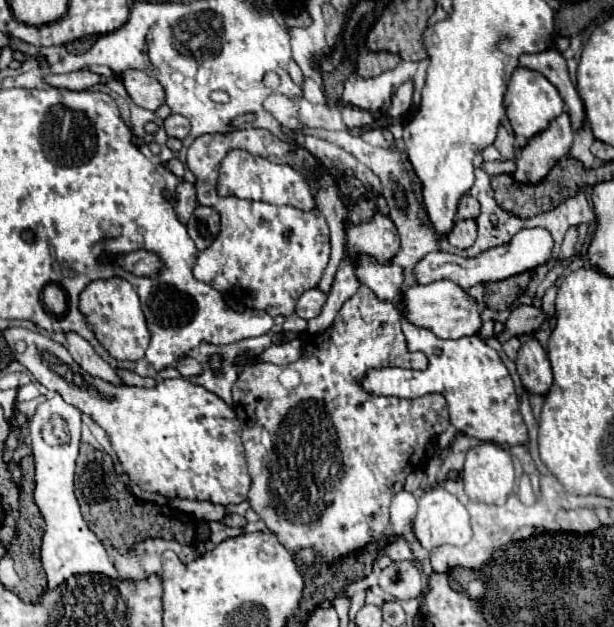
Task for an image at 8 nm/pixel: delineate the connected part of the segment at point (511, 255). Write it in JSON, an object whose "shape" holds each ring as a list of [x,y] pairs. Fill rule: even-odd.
{"shape":[[[526,228],[526,230],[520,230],[508,244],[490,248],[476,258],[464,258],[460,254],[450,254],[450,252],[442,252],[442,250],[430,252],[414,266],[414,278],[416,278],[416,284],[432,284],[438,280],[452,280],[462,290],[468,290],[476,284],[498,282],[498,280],[510,278],[514,274],[532,270],[534,266],[548,262],[550,252],[552,252],[552,236],[544,228]]]}

